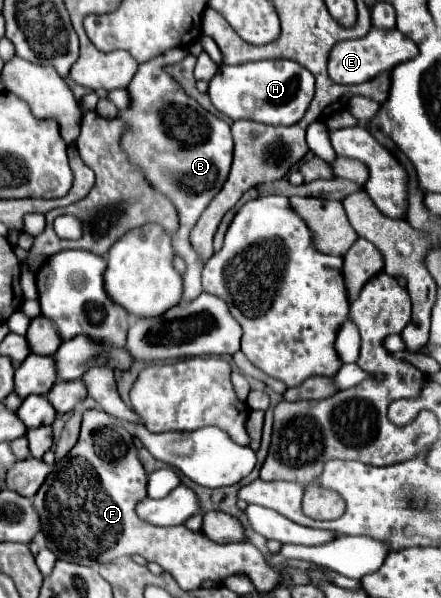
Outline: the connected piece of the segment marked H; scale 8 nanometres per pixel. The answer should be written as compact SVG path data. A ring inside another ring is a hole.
M292 59L274 61L252 61L242 65L222 65L210 81L210 99L214 107L236 119L250 119L266 125L294 125L298 123L312 101L315 92L315 78L306 67Z

